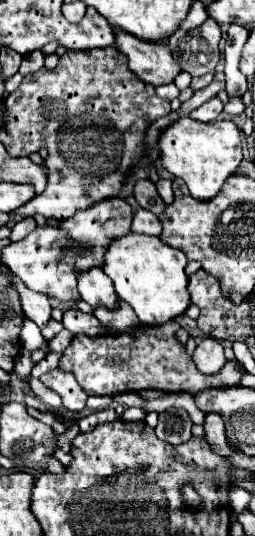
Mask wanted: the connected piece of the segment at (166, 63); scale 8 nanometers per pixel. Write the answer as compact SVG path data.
M113 28L113 34L117 50L127 58L129 70L139 80L159 86L173 82L173 78L181 72L165 42L143 42L119 28Z

